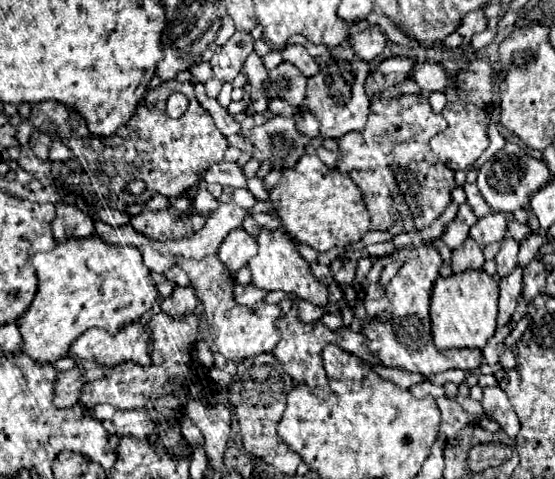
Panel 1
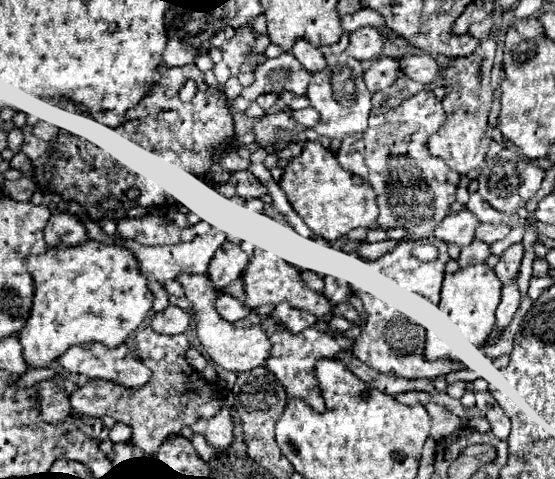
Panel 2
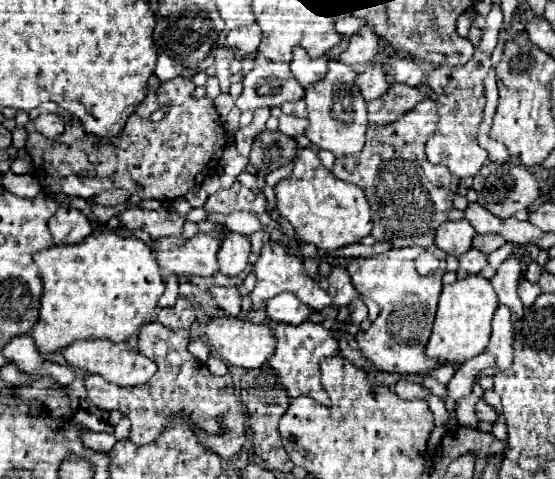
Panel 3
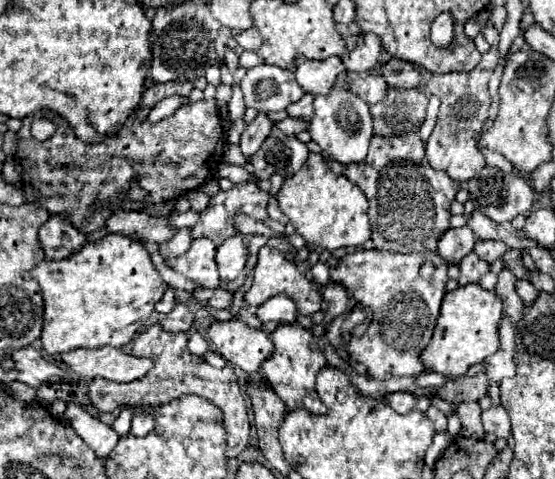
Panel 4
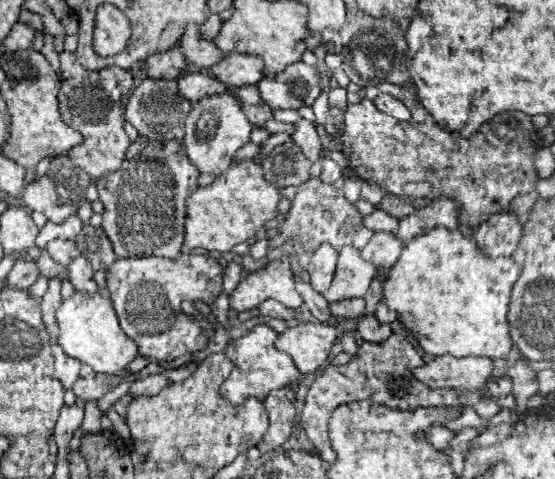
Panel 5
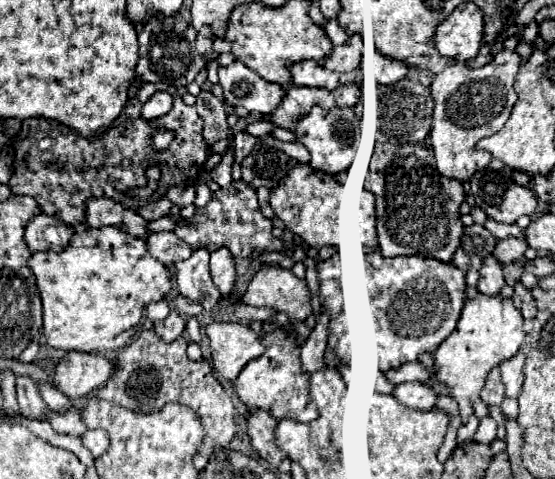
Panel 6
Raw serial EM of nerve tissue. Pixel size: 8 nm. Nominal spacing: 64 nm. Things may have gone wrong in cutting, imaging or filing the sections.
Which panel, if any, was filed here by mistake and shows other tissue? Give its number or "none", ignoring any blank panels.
none

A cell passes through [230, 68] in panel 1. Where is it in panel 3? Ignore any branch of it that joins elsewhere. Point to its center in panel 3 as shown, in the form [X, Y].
[224, 58]

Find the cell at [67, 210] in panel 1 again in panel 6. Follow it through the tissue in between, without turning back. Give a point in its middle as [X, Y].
[45, 234]

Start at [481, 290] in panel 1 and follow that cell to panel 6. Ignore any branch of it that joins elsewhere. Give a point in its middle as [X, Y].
[491, 332]

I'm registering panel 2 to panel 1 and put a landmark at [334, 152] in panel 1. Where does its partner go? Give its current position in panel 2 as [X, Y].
[337, 142]

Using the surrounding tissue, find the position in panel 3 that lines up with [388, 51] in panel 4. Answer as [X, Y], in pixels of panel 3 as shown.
[381, 46]

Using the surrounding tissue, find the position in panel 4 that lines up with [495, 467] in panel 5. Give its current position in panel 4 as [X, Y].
[62, 457]

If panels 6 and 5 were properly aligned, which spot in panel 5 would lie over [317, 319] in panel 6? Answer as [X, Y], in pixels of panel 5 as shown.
[227, 314]

